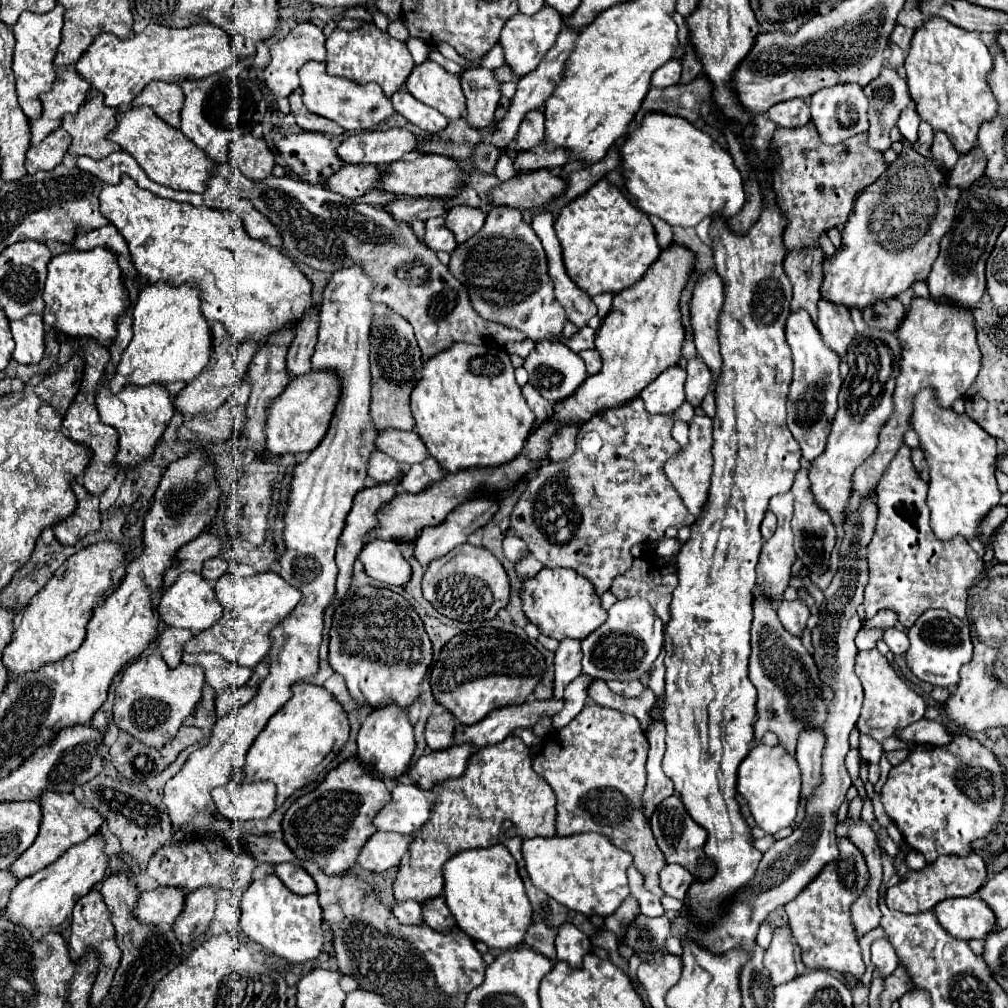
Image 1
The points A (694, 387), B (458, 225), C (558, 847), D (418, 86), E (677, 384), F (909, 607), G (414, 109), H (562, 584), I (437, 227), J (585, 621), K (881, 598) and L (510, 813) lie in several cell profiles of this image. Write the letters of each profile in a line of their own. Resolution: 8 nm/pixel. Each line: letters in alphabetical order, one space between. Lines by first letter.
A
B
C
D
E
F K
G
H J
I
L

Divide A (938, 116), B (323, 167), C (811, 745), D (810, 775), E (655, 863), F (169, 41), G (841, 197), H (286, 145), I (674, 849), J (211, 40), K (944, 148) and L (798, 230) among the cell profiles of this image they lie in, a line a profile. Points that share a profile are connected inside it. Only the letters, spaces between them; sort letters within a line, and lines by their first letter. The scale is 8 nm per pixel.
A
B H
C D
E
F J
G L
I
K

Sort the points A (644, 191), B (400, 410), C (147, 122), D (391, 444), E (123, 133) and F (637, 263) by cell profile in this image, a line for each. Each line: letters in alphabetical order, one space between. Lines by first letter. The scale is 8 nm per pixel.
A
B
C E
D
F

